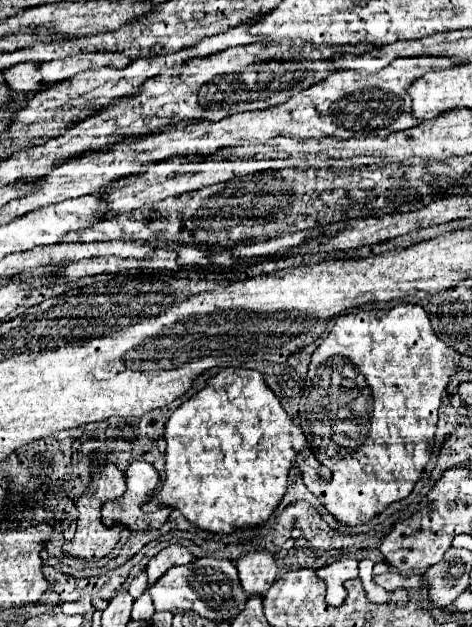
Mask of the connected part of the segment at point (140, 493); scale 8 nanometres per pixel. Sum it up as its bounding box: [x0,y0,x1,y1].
[102,460,172,530]

